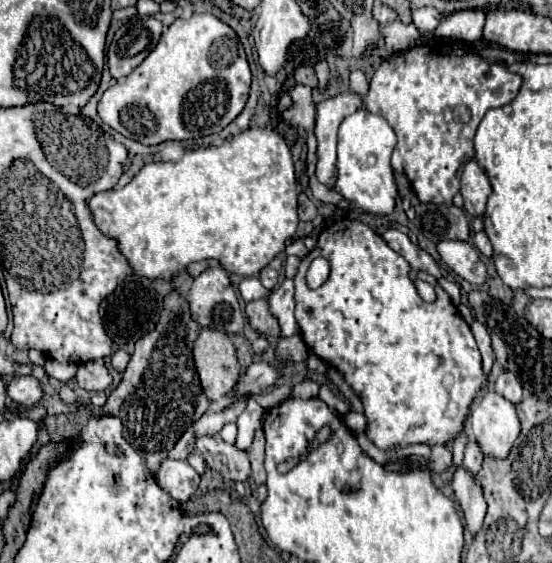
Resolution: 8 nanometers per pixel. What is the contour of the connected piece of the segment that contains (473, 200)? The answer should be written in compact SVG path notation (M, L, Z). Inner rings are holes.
M470 160L464 166L460 194L464 196L464 210L470 216L482 216L484 214L486 200L492 194L492 186L490 186L486 172L478 166L476 160Z

